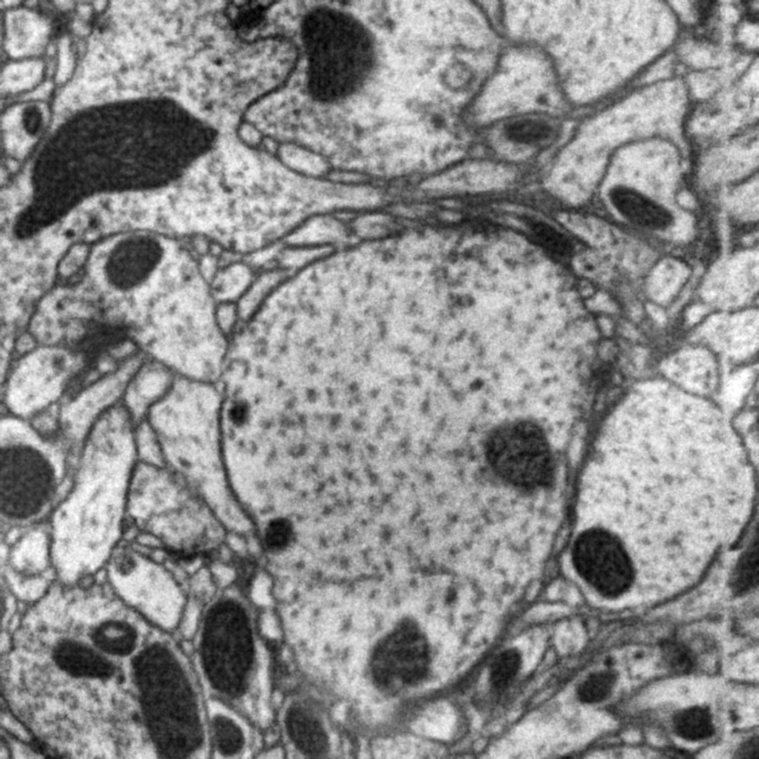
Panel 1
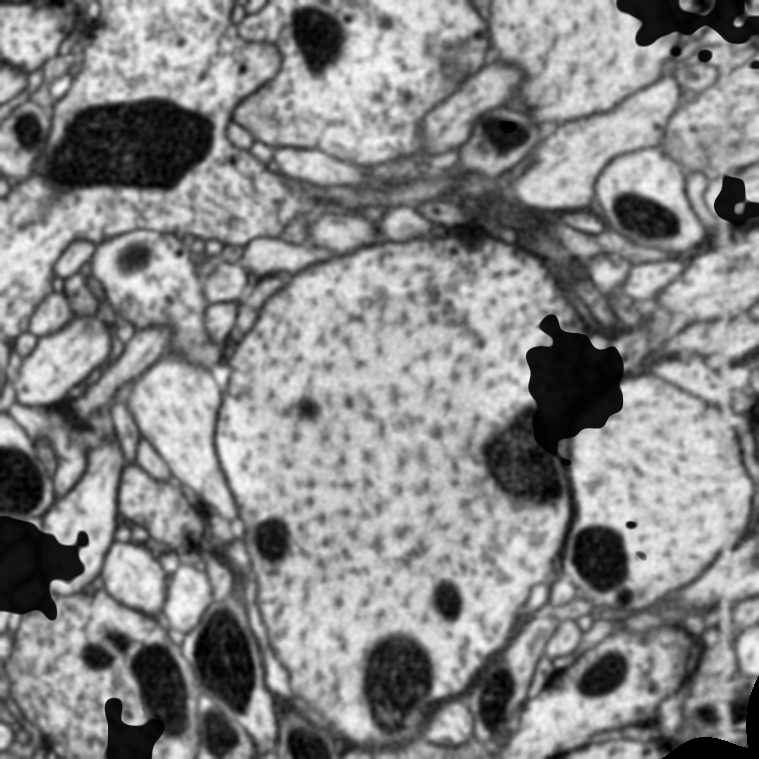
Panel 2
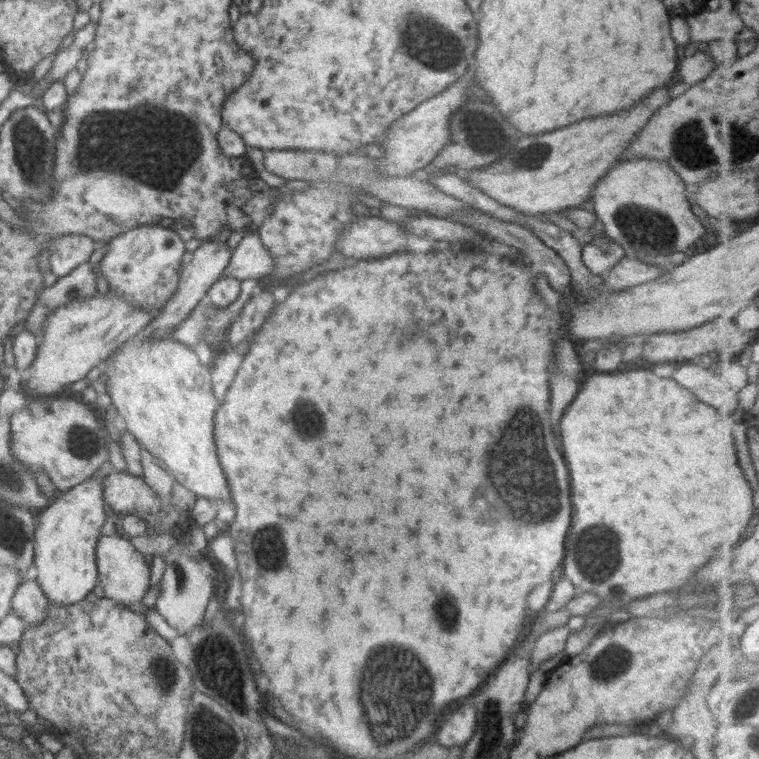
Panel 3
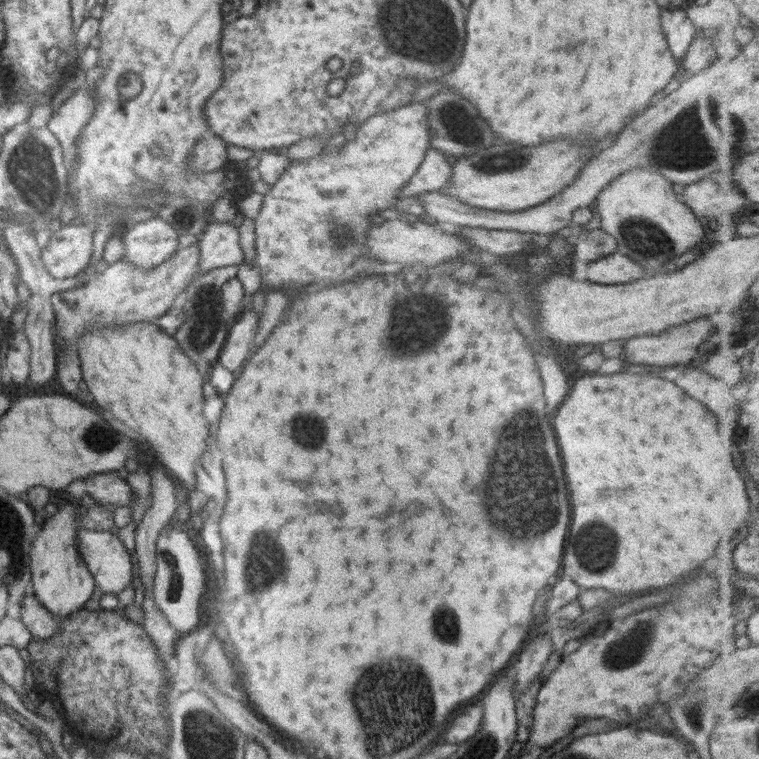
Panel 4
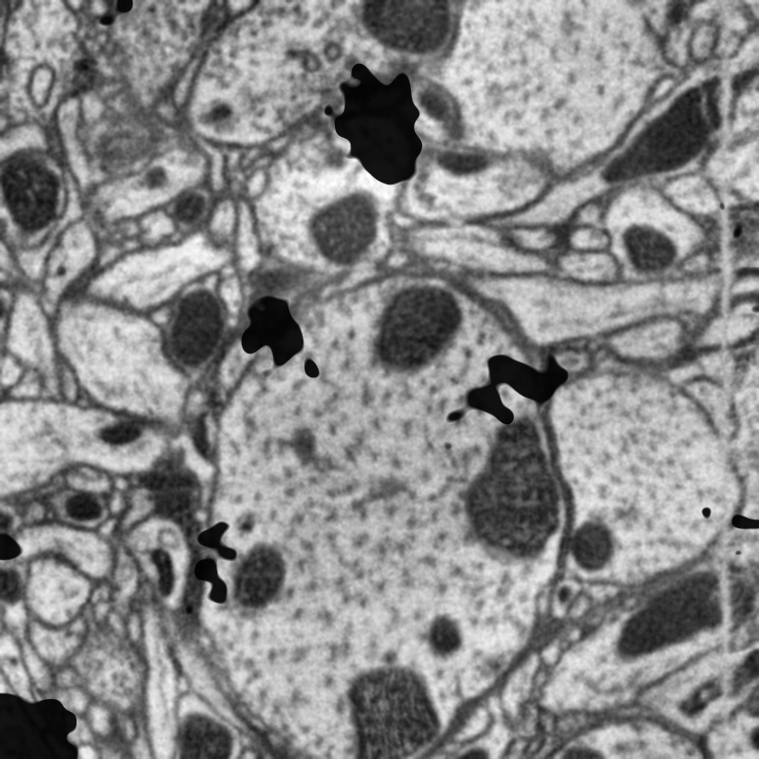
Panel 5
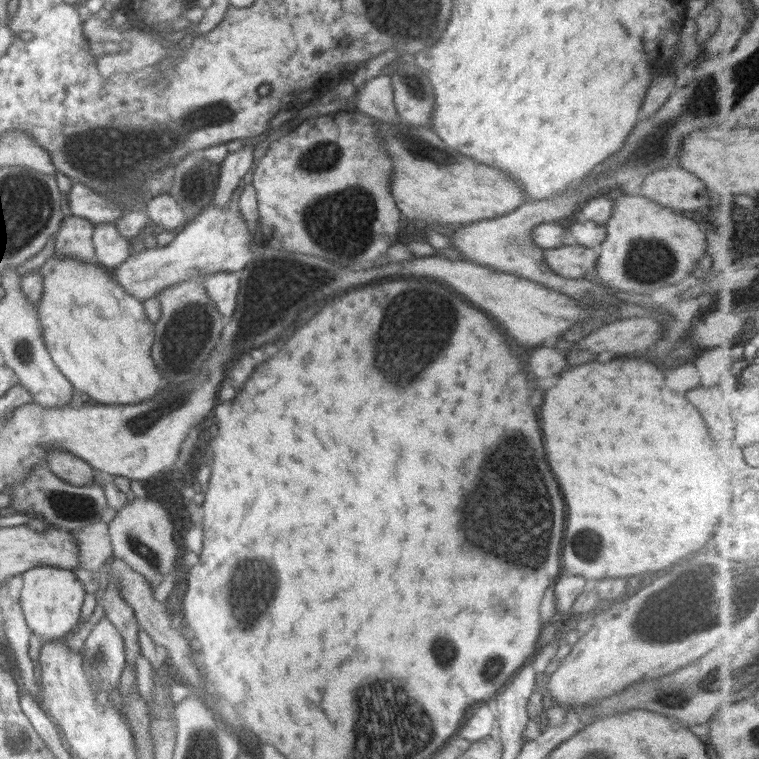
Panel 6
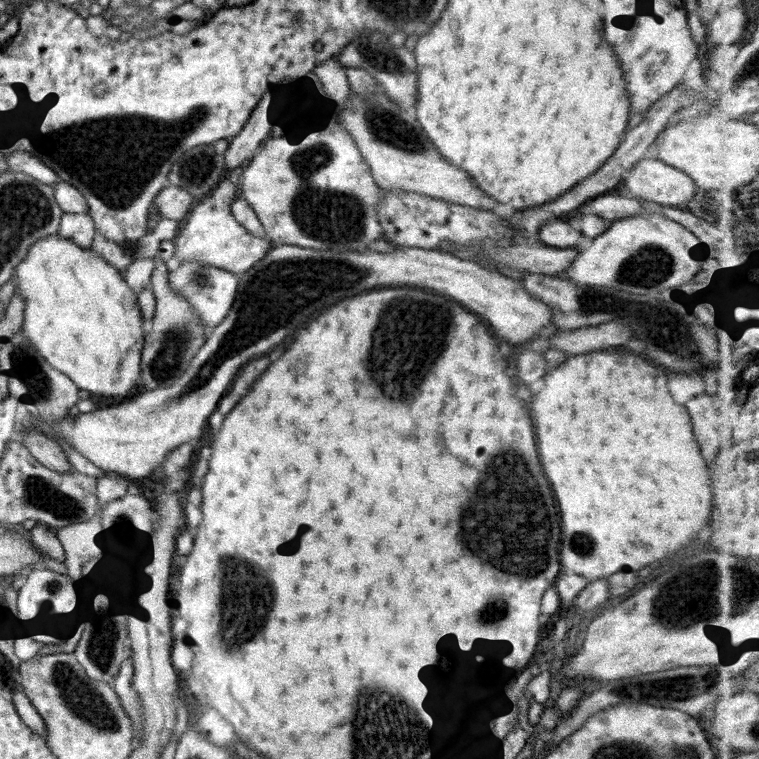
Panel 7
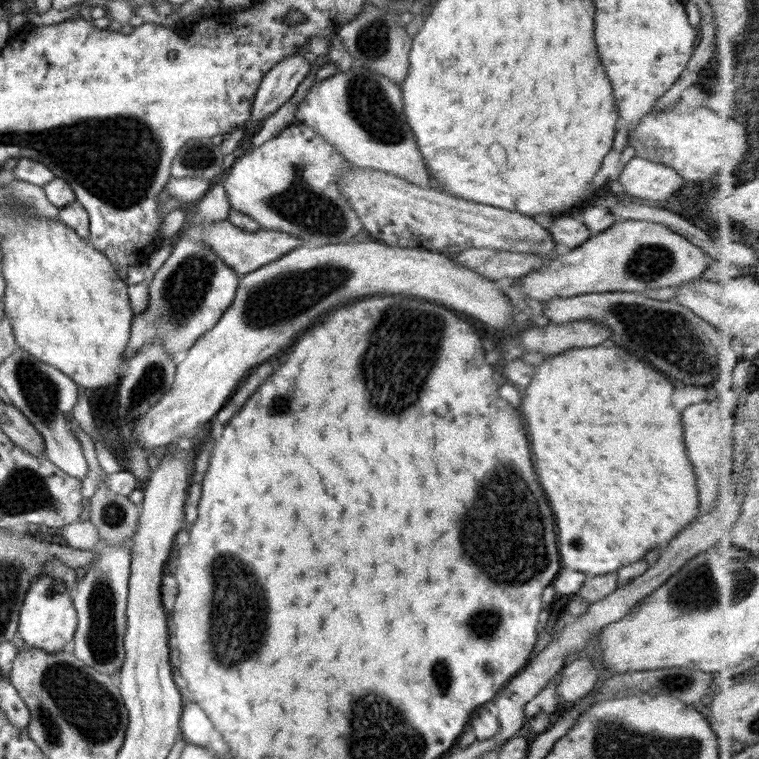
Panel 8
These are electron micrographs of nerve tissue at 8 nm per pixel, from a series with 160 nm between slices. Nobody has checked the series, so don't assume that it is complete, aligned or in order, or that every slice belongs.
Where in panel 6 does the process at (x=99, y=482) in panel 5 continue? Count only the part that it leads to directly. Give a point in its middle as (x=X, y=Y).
(x=68, y=467)

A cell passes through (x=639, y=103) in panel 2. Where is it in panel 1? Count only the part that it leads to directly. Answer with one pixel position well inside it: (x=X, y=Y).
(x=659, y=110)

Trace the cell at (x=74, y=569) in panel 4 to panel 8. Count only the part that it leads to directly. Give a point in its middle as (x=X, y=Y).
(x=47, y=621)

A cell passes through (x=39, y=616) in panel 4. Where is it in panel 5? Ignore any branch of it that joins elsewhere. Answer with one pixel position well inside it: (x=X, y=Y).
(x=55, y=646)

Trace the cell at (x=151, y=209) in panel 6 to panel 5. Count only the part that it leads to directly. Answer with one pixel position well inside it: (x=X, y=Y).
(x=157, y=226)

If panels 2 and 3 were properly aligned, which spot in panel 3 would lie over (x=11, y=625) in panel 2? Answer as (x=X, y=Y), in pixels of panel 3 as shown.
(x=11, y=625)

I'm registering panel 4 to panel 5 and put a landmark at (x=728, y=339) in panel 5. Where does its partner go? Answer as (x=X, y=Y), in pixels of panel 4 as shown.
(x=728, y=339)

